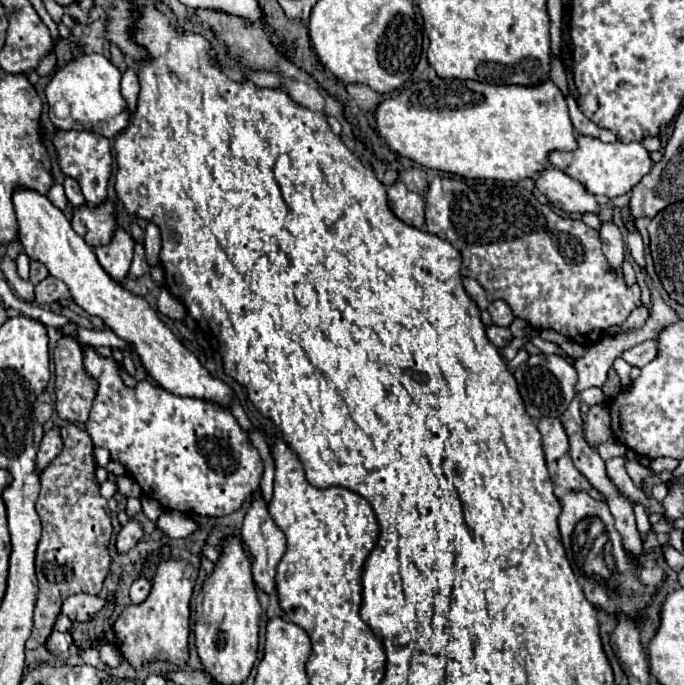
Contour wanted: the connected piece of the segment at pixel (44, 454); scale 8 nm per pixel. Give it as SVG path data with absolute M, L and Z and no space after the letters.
M51 428L43 440L41 440L41 446L39 446L39 452L37 452L37 468L43 470L63 448L63 440L61 440L61 434L59 434L59 428Z

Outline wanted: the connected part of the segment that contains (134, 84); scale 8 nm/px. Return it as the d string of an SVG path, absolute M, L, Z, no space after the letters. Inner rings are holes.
M127 68L127 72L123 74L121 92L123 92L123 98L129 104L129 110L133 112L135 104L137 104L137 94L139 94L139 80L137 80L137 72L133 68Z

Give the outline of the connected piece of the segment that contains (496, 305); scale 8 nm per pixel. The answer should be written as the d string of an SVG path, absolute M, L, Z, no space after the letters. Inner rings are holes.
M505 300L491 302L487 310L489 310L491 318L493 318L493 324L497 324L497 326L509 326L513 322L513 318L515 318L511 308L509 308L509 304Z

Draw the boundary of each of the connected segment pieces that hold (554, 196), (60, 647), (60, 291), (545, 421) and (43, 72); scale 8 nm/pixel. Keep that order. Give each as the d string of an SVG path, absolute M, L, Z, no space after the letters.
M547 166L545 170L541 170L541 174L537 174L535 188L545 194L555 208L561 208L563 212L599 212L597 198L589 194L583 184L553 166Z
M53 630L53 632L51 632L51 636L47 638L47 650L49 650L49 652L53 652L53 654L59 654L59 652L67 650L67 646L71 646L71 644L73 644L73 638L71 638L71 634L69 634L69 632L61 634L61 632Z
M53 276L45 278L43 282L39 282L35 286L35 302L37 304L53 304L61 298L69 298L69 290L61 280L57 280Z
M541 418L537 428L543 436L543 450L547 462L555 462L569 452L569 438L559 418Z
M50 52L44 56L39 63L36 71L40 77L51 76L56 66L56 56L54 52Z

